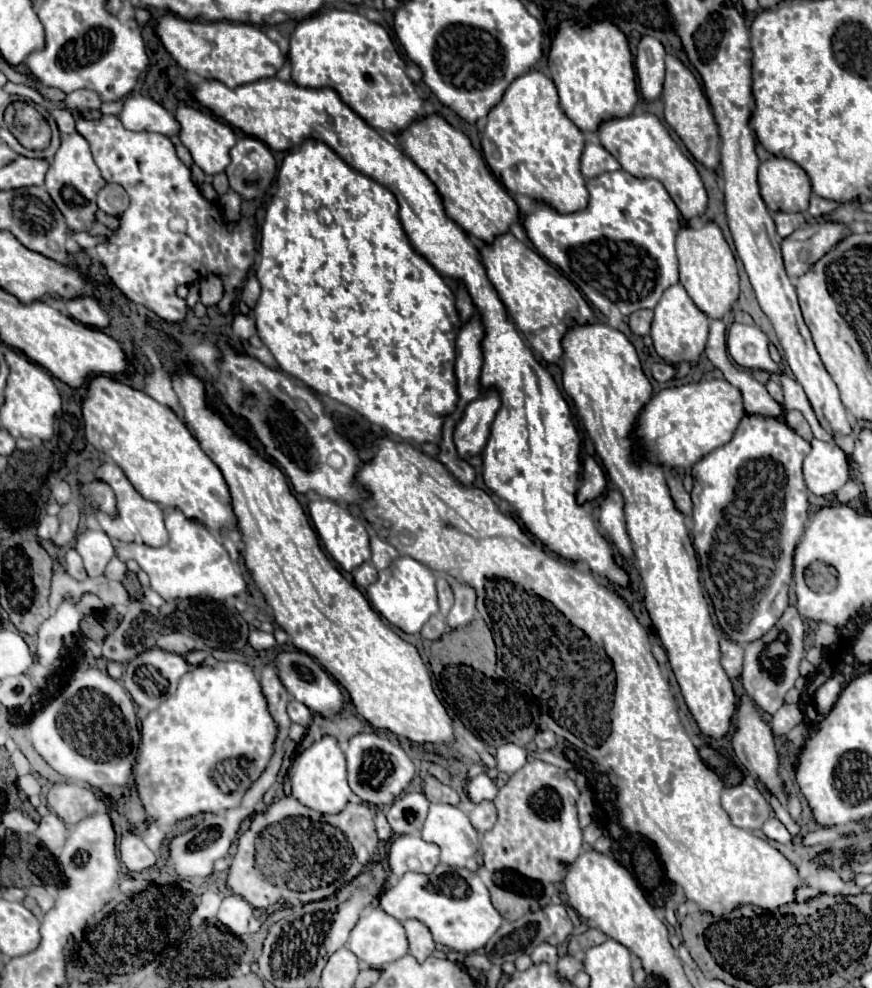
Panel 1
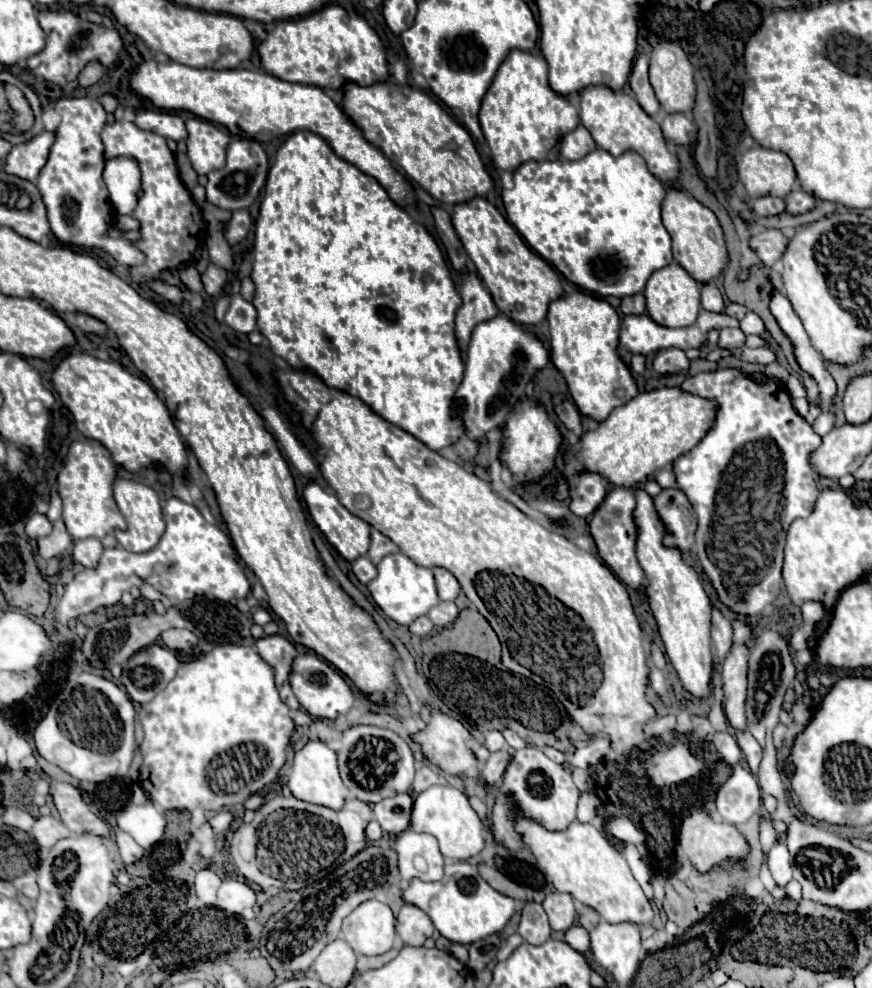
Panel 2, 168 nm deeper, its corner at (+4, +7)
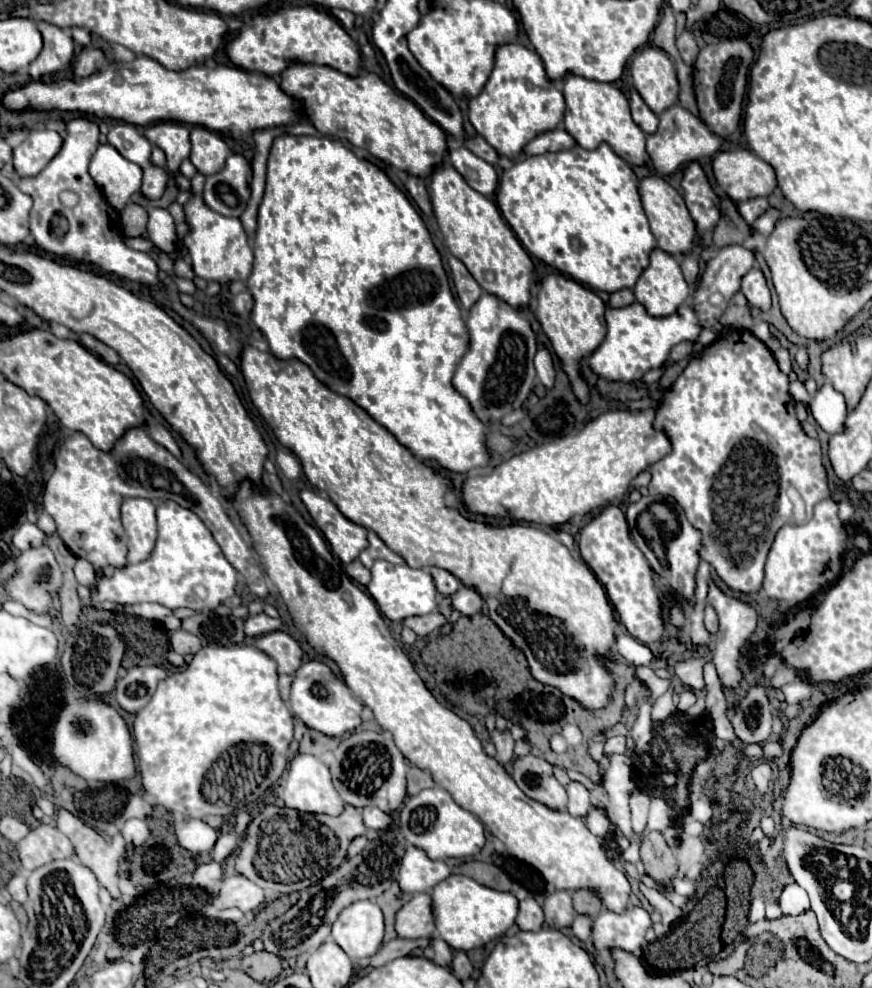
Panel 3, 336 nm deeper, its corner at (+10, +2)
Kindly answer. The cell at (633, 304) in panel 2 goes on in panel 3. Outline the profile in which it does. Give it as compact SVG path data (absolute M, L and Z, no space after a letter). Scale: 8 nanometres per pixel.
M620 289L620 291L616 291L616 293L610 295L608 305L610 305L610 307L624 307L624 305L630 305L632 301L634 301L632 289Z

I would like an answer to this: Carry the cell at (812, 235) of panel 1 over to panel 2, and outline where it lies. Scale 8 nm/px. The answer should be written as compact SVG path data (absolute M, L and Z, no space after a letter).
M764 228L762 232L750 238L750 248L768 268L772 268L784 256L786 246L788 246L788 236L784 236L782 230L776 228Z

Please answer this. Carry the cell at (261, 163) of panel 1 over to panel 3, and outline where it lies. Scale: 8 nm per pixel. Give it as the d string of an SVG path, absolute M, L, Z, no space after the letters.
M230 155L224 169L206 177L204 201L226 217L240 217L250 199L250 163L242 155Z

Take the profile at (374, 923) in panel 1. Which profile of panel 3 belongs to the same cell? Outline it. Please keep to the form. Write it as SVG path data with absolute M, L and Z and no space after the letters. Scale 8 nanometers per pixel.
M356 901L340 911L332 925L332 939L348 953L348 957L372 957L384 937L384 917L372 901Z

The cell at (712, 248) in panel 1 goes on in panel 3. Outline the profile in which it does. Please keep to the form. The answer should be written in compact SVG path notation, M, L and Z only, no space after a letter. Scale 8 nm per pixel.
M650 175L650 177L640 179L638 193L640 193L644 213L648 217L650 229L652 229L652 235L658 241L658 247L670 255L688 253L688 249L692 249L694 239L696 239L696 225L694 225L694 221L684 205L684 199L680 197L680 193L658 175Z

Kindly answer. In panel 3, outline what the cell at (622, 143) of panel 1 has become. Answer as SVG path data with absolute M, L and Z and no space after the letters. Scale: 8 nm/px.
M568 73L564 77L564 99L566 99L566 111L564 111L564 129L574 137L574 141L582 149L596 149L600 143L608 143L612 151L622 157L628 163L644 165L648 159L646 153L646 135L644 131L632 121L628 99L624 93L614 87L612 83L600 83L590 81L580 75Z

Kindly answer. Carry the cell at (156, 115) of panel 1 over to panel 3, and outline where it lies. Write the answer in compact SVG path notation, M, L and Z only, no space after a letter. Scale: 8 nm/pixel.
M154 123L144 129L144 135L166 153L168 171L172 173L176 173L180 163L190 155L190 131L182 123Z

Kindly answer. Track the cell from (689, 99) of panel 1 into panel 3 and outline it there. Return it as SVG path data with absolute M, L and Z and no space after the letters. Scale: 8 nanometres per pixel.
M646 47L638 51L630 61L628 73L632 87L656 115L678 101L676 67L664 49Z

